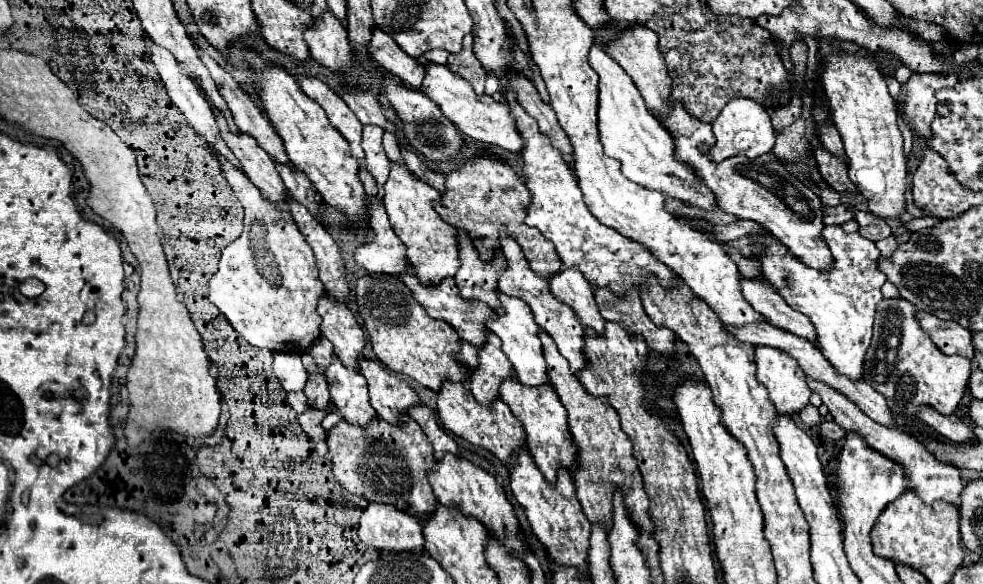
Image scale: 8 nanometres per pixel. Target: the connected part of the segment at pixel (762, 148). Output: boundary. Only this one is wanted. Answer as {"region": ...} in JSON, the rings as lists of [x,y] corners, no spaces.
{"region":[[[737,98],[727,102],[727,106],[719,112],[717,120],[713,122],[713,134],[715,134],[715,144],[705,146],[705,150],[701,150],[713,162],[723,162],[725,158],[739,156],[739,154],[745,154],[747,158],[759,158],[771,152],[775,144],[775,132],[771,128],[771,118],[767,110],[761,104],[747,98]]]}

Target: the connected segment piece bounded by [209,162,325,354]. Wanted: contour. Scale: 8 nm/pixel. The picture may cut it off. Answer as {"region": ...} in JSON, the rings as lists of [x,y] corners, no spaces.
{"region":[[[221,162],[221,170],[229,186],[233,188],[235,196],[245,208],[245,228],[235,242],[231,242],[221,250],[217,272],[209,280],[209,302],[219,308],[219,312],[227,318],[233,330],[239,336],[243,336],[251,346],[267,348],[271,352],[303,354],[319,338],[321,316],[317,314],[317,302],[321,296],[325,296],[325,286],[319,280],[319,270],[315,264],[313,250],[305,242],[293,218],[285,222],[285,218],[281,218],[281,214],[277,214],[277,210],[273,210],[273,206],[265,202],[265,198],[261,198],[257,186],[253,186],[241,170],[225,166],[225,162]]]}

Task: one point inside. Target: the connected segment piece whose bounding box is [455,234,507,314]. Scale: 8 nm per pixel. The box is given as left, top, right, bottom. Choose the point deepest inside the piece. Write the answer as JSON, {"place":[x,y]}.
{"place":[477,280]}

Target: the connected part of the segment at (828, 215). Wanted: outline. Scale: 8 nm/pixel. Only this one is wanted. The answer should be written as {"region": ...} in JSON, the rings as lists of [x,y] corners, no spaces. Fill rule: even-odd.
{"region":[[[839,204],[835,208],[827,208],[827,206],[823,208],[823,222],[825,222],[825,226],[829,226],[829,224],[843,224],[843,222],[849,222],[853,218],[855,218],[853,210],[849,210],[845,204]]]}

